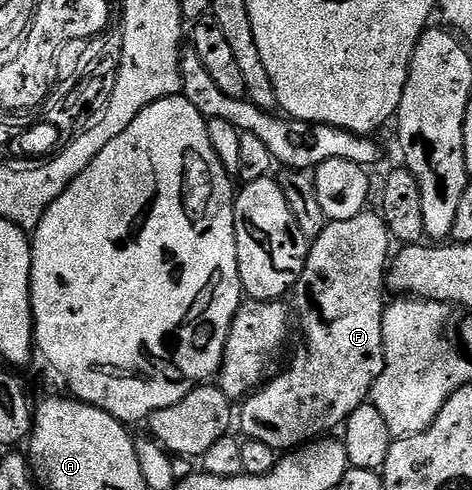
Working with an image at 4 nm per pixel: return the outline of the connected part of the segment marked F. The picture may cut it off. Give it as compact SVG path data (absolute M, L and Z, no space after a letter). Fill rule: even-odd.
M366 211L355 215L351 219L343 219L342 221L329 221L325 230L315 238L312 238L309 246L309 254L307 255L307 263L301 272L301 279L297 282L292 290L291 300L292 308L295 310L295 321L301 324L301 333L305 336L305 349L301 349L293 357L289 369L285 369L281 374L270 376L256 391L244 398L243 404L239 409L239 429L245 432L244 436L251 441L259 443L267 443L267 447L278 451L292 451L300 446L309 444L324 438L333 428L344 426L345 421L351 415L351 411L355 411L360 405L366 404L370 400L371 394L374 392L379 375L385 369L385 344L383 343L383 315L387 306L387 266L391 261L391 249L389 253L389 245L391 246L391 238L389 229L385 225L385 218L377 211Z

